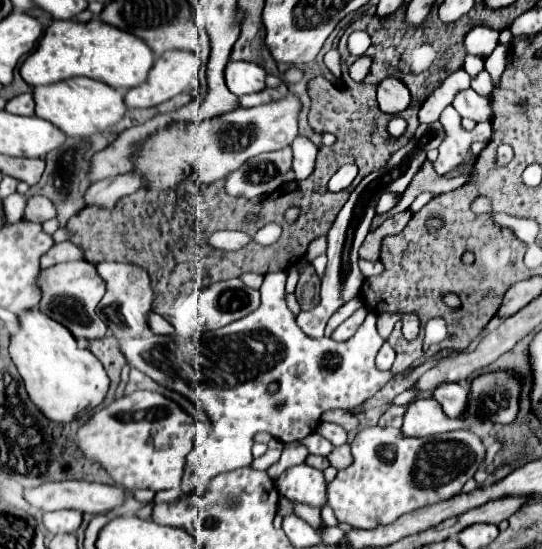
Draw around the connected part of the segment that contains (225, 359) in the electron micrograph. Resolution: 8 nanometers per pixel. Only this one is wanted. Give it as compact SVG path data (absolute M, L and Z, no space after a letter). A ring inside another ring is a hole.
M265 279L261 285L259 309L239 321L225 325L223 329L201 333L197 341L183 339L179 343L177 343L177 337L171 339L171 337L159 337L159 335L151 335L143 339L129 339L129 341L121 341L121 349L131 367L143 371L157 383L181 395L187 395L199 407L203 407L205 413L209 415L213 423L211 441L193 447L193 451L187 455L185 473L181 481L181 489L185 493L203 495L205 485L215 475L250 466L254 459L251 449L255 433L267 431L275 439L281 439L283 443L301 441L303 437L307 437L307 433L315 431L323 411L335 409L335 407L351 409L351 407L361 405L367 397L375 395L379 387L383 387L393 377L391 373L383 373L375 369L376 355L385 341L379 335L376 323L377 313L369 310L363 325L351 339L343 343L335 343L329 337L311 339L297 327L295 315L289 311L285 303L285 279ZM271 381L279 381L279 391L275 395L265 393Z

